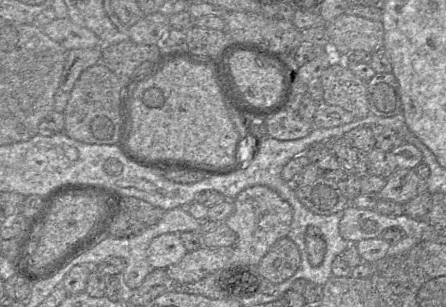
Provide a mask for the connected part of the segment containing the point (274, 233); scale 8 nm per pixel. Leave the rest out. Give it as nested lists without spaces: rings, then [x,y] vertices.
[[[255,185],[242,190],[233,202],[234,211],[224,222],[236,233],[234,262],[256,267],[275,242],[288,236],[292,222],[292,208],[277,192],[264,185]]]

